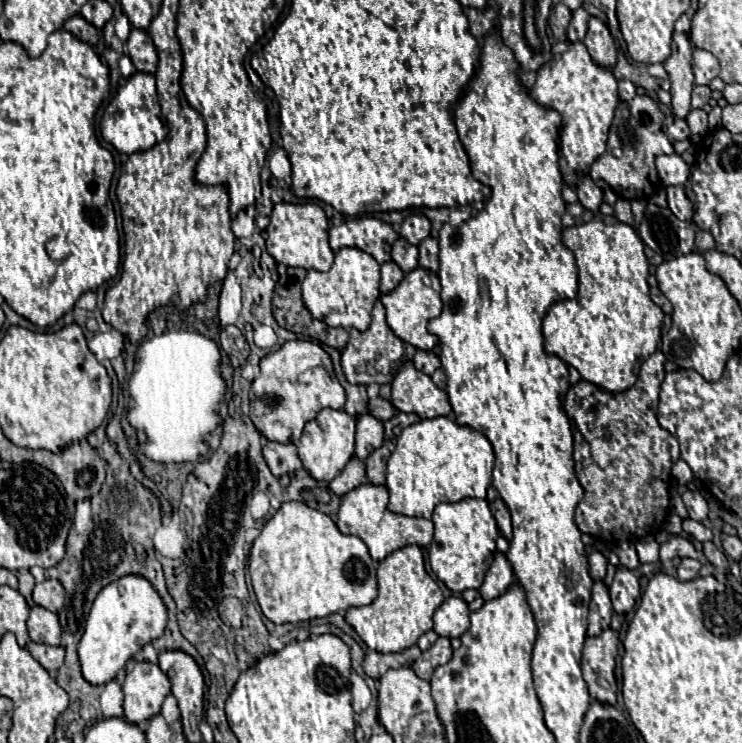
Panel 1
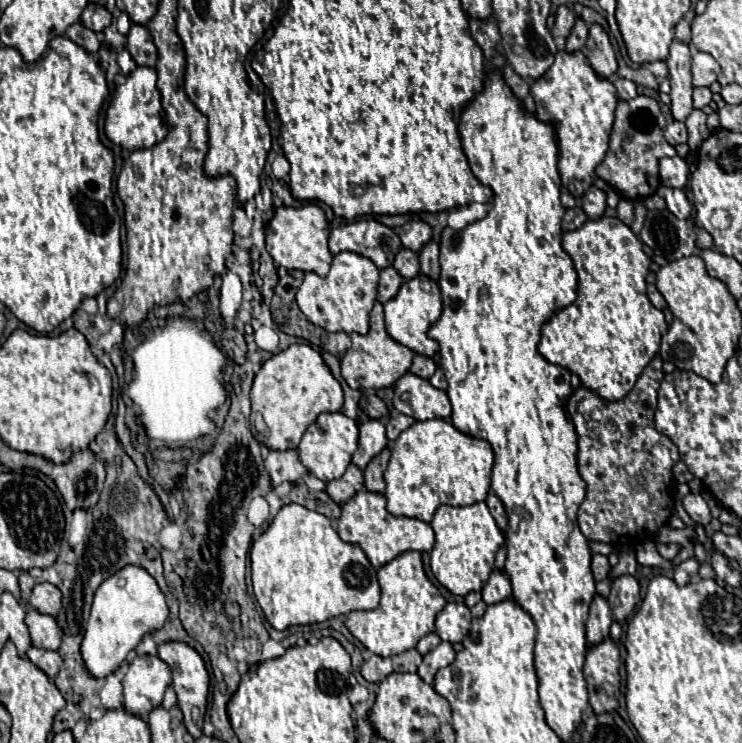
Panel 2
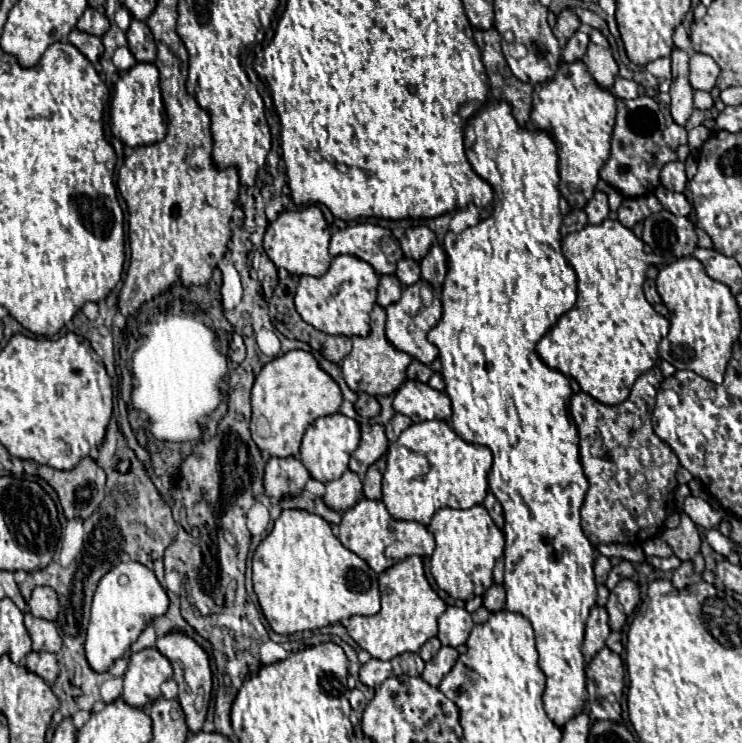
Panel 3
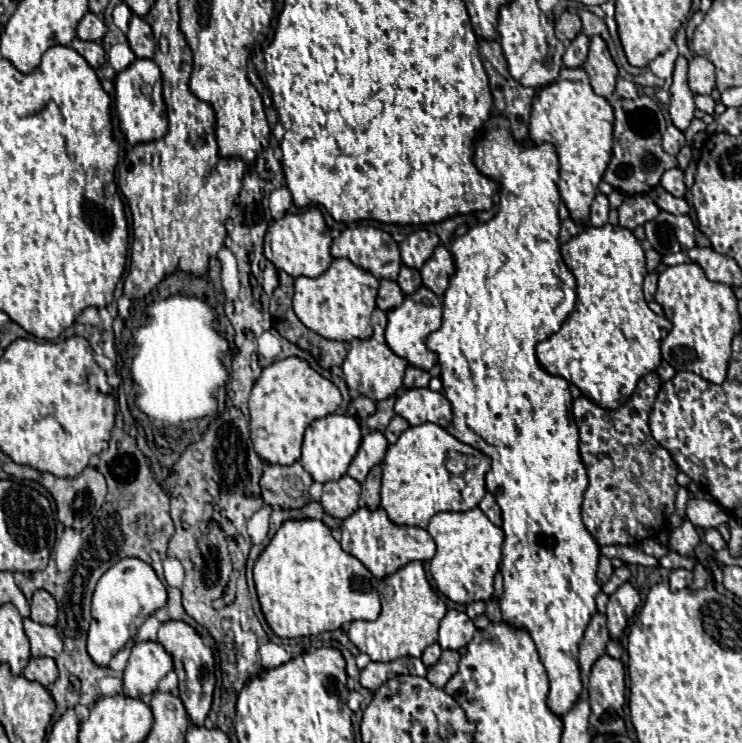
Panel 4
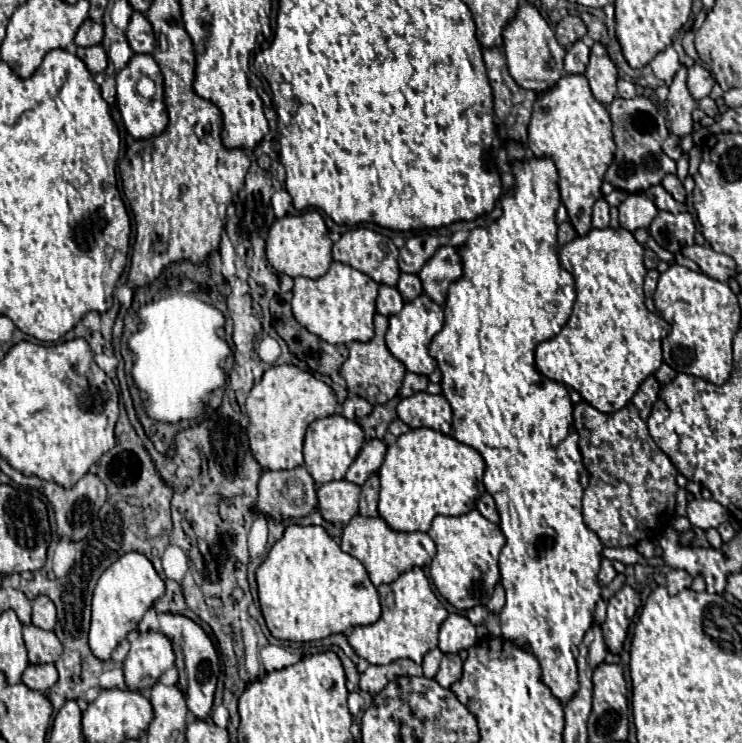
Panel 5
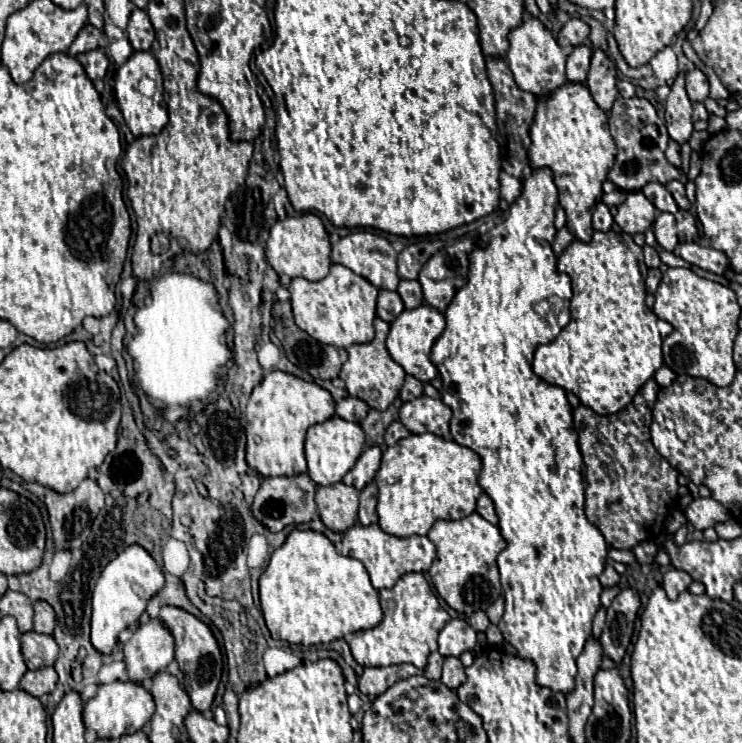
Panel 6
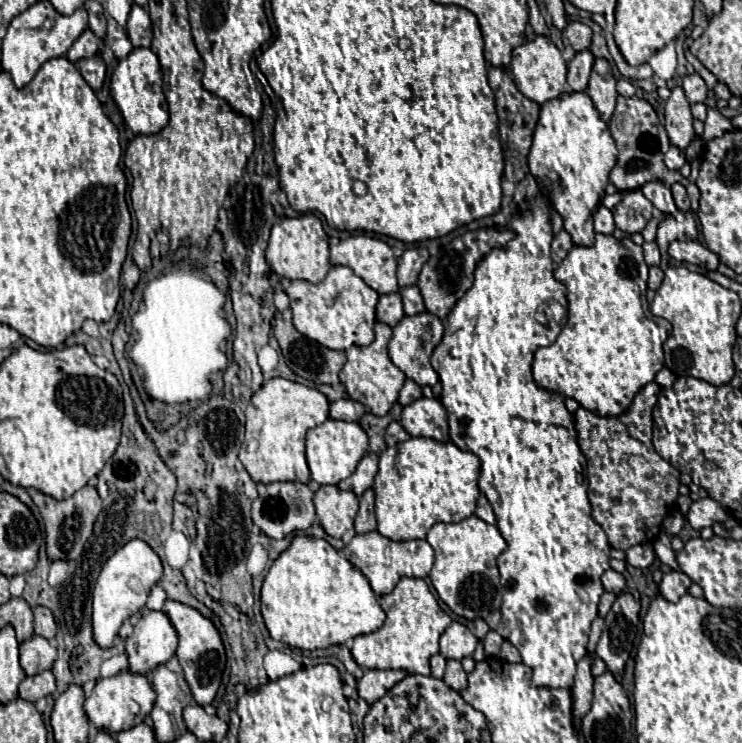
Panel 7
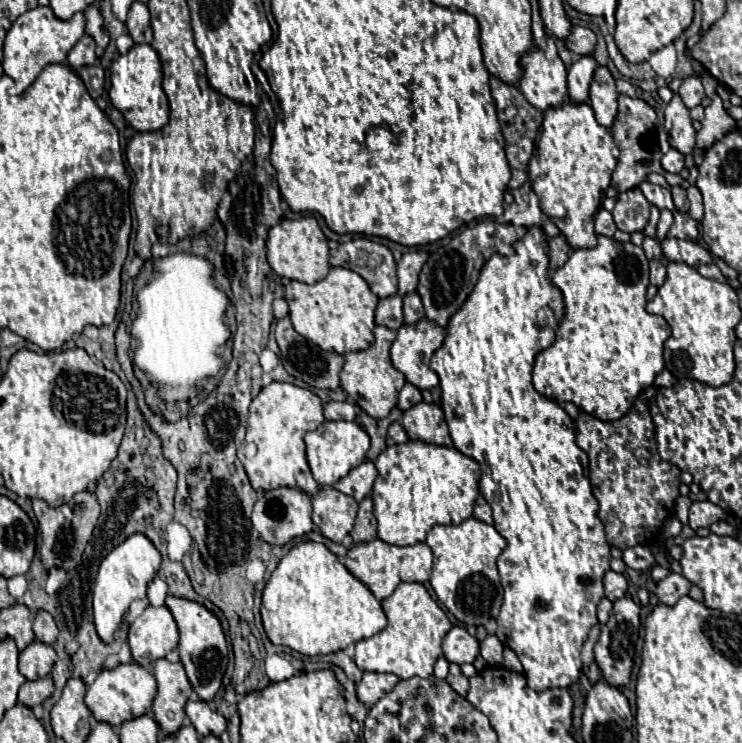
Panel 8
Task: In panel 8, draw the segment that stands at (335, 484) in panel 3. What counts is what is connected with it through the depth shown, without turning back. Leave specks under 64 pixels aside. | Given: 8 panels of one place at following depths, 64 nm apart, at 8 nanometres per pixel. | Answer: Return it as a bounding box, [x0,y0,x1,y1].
[312,486,358,542]

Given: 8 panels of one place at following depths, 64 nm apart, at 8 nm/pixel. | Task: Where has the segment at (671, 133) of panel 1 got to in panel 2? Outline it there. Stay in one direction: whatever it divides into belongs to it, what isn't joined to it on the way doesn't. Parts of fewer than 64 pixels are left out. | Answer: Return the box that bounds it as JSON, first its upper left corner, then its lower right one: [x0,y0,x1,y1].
[664,122,688,146]

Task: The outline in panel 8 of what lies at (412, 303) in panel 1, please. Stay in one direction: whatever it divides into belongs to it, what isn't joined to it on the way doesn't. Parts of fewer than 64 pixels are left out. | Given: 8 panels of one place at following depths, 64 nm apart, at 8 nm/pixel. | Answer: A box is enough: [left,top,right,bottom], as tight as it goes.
[390,318,444,390]

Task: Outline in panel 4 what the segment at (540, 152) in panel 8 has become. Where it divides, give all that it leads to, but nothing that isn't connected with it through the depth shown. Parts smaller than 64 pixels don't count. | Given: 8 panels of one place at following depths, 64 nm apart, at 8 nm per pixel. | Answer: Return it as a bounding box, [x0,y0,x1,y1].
[530,68,614,222]

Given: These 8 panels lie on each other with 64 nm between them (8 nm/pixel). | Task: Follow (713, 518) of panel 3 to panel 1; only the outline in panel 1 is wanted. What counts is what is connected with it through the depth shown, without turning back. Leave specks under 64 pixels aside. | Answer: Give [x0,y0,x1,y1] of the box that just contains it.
[682,490,708,522]

